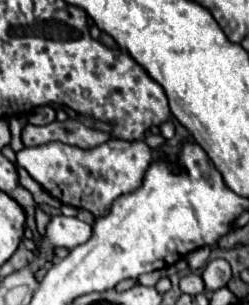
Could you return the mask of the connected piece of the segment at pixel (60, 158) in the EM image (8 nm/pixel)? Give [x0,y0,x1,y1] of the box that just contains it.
[17,140,151,216]

